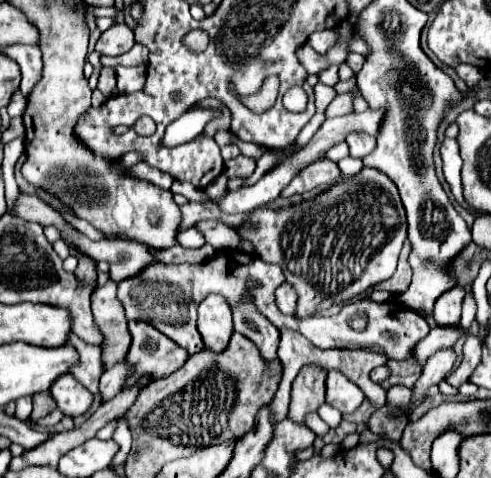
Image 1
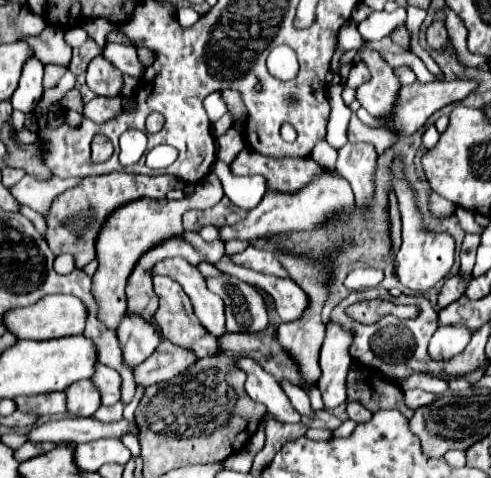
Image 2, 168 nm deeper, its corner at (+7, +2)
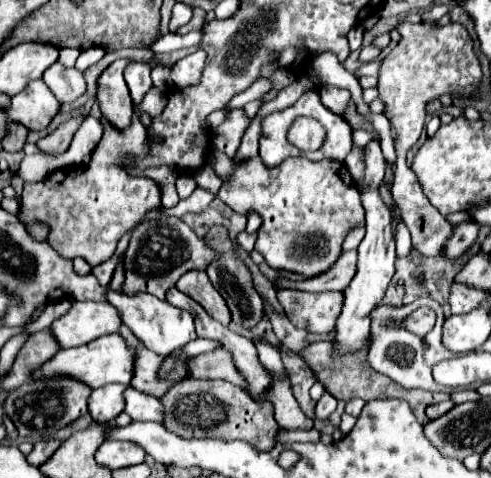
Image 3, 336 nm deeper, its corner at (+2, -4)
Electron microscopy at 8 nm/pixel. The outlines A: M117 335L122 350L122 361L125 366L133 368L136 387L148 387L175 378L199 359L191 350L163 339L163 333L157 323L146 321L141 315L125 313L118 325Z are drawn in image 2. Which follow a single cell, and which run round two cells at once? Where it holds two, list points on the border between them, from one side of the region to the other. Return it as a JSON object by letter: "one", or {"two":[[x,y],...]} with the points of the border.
{"A":{"two":[[163,339],[152,353],[133,369]]}}

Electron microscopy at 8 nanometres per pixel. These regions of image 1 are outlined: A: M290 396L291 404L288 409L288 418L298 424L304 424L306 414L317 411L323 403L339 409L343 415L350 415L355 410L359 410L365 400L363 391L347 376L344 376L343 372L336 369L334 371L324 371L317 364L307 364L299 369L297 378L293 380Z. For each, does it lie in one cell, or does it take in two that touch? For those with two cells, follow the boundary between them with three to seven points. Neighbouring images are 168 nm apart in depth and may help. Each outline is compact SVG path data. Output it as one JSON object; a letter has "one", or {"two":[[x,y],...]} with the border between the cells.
{"A":{"two":[[328,371],[325,376],[326,402]]}}

